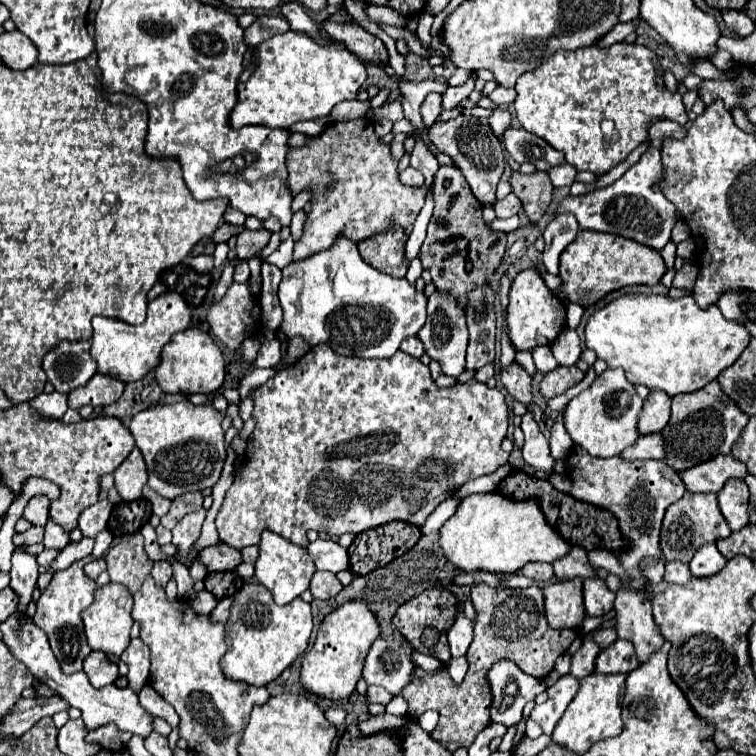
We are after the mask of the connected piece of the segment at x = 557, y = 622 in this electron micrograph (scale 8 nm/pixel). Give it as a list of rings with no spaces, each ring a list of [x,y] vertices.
[[[583,579],[553,583],[543,589],[545,615],[553,629],[579,629],[585,619]]]

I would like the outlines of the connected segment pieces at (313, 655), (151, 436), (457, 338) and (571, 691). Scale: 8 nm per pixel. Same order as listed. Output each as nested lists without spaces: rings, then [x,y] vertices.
[[[343,603],[333,613],[329,613],[317,633],[313,649],[303,657],[301,683],[303,687],[327,699],[347,699],[361,677],[363,659],[371,649],[371,643],[379,637],[379,623],[365,603]]]
[[[189,401],[139,411],[131,419],[129,431],[149,469],[147,485],[167,499],[175,499],[187,491],[211,489],[221,477],[227,459],[225,431],[221,429],[223,417],[213,405],[193,405]]]
[[[435,291],[429,297],[427,321],[423,329],[417,333],[417,337],[421,339],[425,353],[441,365],[443,375],[459,377],[465,371],[465,349],[467,349],[469,333],[467,333],[463,309],[459,307],[459,303],[455,303],[455,299],[451,299],[451,295],[443,295],[443,291]]]
[[[563,675],[553,687],[547,689],[547,701],[541,705],[535,705],[535,709],[531,711],[529,717],[541,725],[545,735],[553,733],[555,725],[559,723],[567,705],[575,697],[577,689],[579,689],[579,679],[575,679],[571,675]]]

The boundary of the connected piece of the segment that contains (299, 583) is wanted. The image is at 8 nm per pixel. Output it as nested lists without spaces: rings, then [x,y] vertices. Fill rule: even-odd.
[[[265,531],[259,543],[259,559],[255,563],[255,577],[261,585],[265,585],[273,597],[277,605],[287,605],[291,603],[295,597],[299,597],[303,591],[309,589],[309,581],[315,573],[315,565],[311,563],[311,555],[307,553],[307,549],[293,545],[287,539],[281,539],[279,535]]]

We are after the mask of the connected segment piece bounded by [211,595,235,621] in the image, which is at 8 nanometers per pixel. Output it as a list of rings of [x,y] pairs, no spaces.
[[[233,595],[219,601],[219,605],[217,605],[217,607],[213,609],[213,613],[211,613],[215,621],[228,621],[234,597],[235,596]]]

